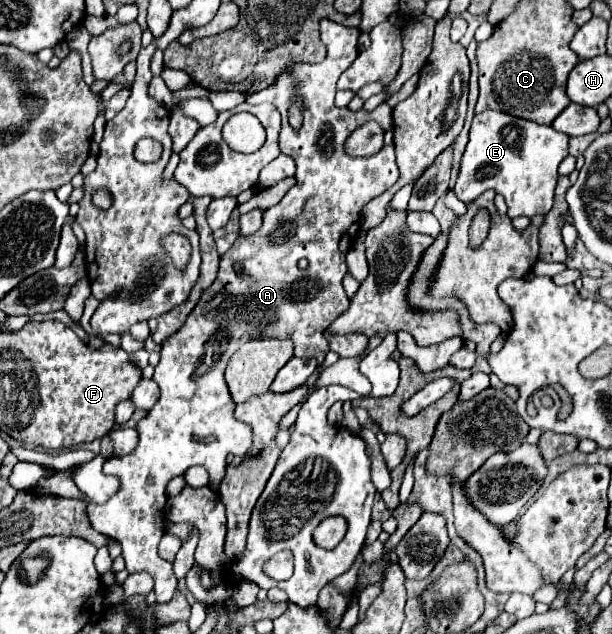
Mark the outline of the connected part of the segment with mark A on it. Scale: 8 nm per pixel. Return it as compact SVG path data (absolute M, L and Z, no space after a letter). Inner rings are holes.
M327 18L321 20L321 40L327 46L327 58L321 64L305 64L295 62L287 70L283 70L277 80L261 90L249 94L249 104L259 102L273 102L277 110L281 112L283 124L279 134L279 146L281 152L295 158L297 162L297 184L283 196L283 200L271 210L265 210L263 214L263 226L259 232L251 236L239 236L235 244L221 256L219 274L215 282L203 292L199 304L189 314L187 322L183 324L183 330L177 330L171 338L167 338L161 344L161 360L155 366L153 380L159 384L161 396L157 404L149 410L147 418L143 418L137 424L139 430L139 444L137 448L127 456L111 456L107 458L103 472L115 474L121 478L119 492L107 502L107 504L87 504L87 514L91 520L91 526L105 534L111 540L117 540L123 548L123 558L127 564L127 572L147 572L155 580L155 596L157 602L169 602L173 596L173 590L177 586L177 578L173 574L171 562L163 560L157 554L157 544L161 536L165 534L165 506L167 506L167 494L165 488L171 478L185 474L189 466L201 464L209 472L211 484L219 484L225 476L227 466L227 454L233 456L245 456L253 446L253 428L247 422L241 422L233 416L235 402L229 394L227 382L225 382L225 366L229 362L231 350L229 342L233 338L257 338L257 336L271 336L271 338L285 338L291 336L295 342L295 356L301 358L315 358L319 364L323 364L325 354L329 352L329 342L323 336L325 328L331 326L339 314L343 314L349 308L349 296L345 294L345 288L341 284L347 264L345 254L353 246L361 222L359 214L365 202L371 198L383 194L387 188L395 184L399 178L399 170L396 164L396 156L393 145L384 145L378 154L363 158L349 156L345 152L345 140L351 136L353 130L359 126L377 120L383 130L391 128L391 108L377 106L373 112L367 112L365 108L361 112L351 112L349 108L337 108L335 106L335 82L341 76L343 70L351 66L351 62L359 54L359 28L347 28L343 24L331 22ZM293 82L303 82L301 92L305 96L307 108L305 108L305 120L299 130L291 130L291 124L287 122L287 106L289 106L289 88ZM297 258L307 258L309 266L301 270L297 266Z

